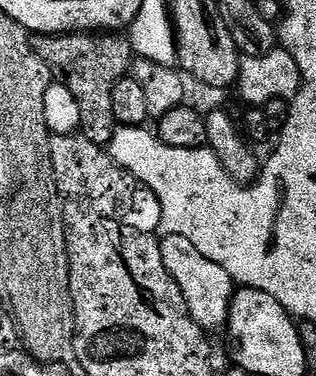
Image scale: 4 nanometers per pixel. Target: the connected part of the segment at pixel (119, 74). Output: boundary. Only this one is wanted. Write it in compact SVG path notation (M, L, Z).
M37 34L32 37L33 49L49 67L52 79L67 86L79 102L80 135L91 142L108 146L112 141L115 121L111 110L113 87L130 75L135 53L121 34Z

